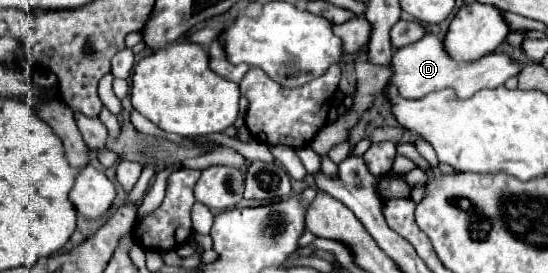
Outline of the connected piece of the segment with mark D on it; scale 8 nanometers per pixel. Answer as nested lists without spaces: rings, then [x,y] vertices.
[[[427,34],[419,42],[399,48],[393,54],[389,86],[395,86],[399,96],[403,98],[423,98],[431,92],[445,90],[445,88],[451,88],[459,98],[469,98],[477,90],[503,86],[503,82],[515,76],[517,72],[519,72],[519,66],[511,62],[505,54],[489,54],[477,62],[455,62],[443,50],[443,42],[437,36]]]

